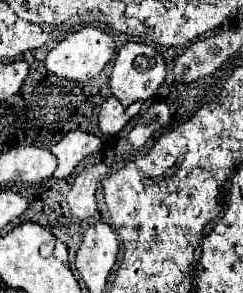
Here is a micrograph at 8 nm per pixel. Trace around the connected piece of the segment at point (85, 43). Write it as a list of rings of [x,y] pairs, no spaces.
[[[88,26],[88,28],[80,28],[78,32],[64,38],[58,46],[54,46],[44,60],[44,66],[50,74],[54,74],[58,78],[70,80],[74,76],[74,82],[86,82],[86,80],[98,76],[100,70],[112,60],[114,54],[116,54],[116,44],[114,44],[112,36],[100,32],[98,28]]]

